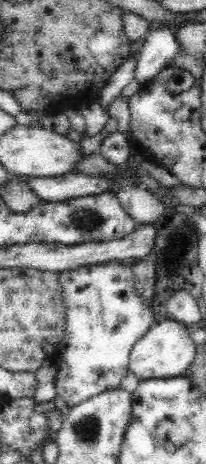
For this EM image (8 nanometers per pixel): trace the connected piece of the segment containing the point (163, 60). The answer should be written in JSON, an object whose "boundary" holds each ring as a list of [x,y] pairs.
{"boundary":[[[156,28],[147,34],[147,41],[140,49],[134,79],[146,85],[163,70],[179,52],[179,42],[173,30]]]}

